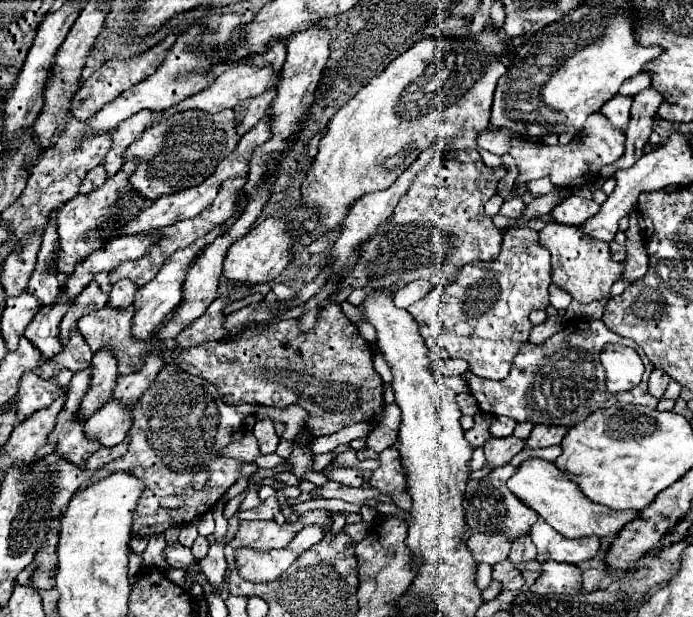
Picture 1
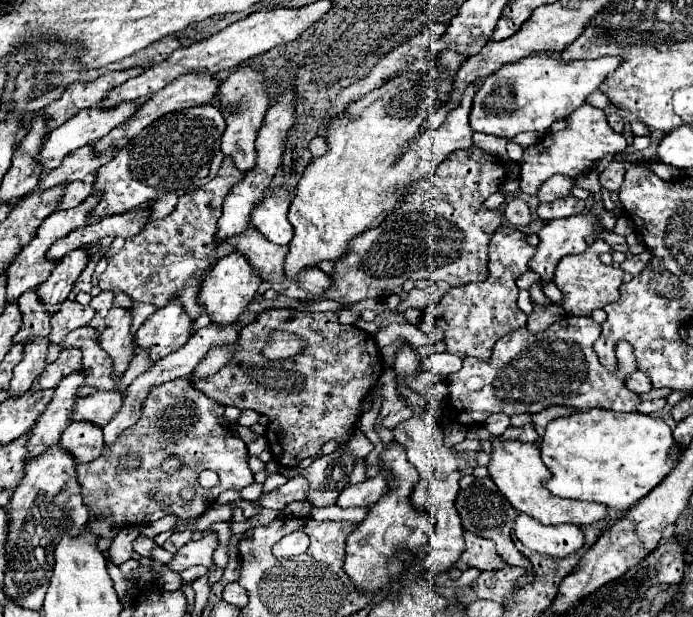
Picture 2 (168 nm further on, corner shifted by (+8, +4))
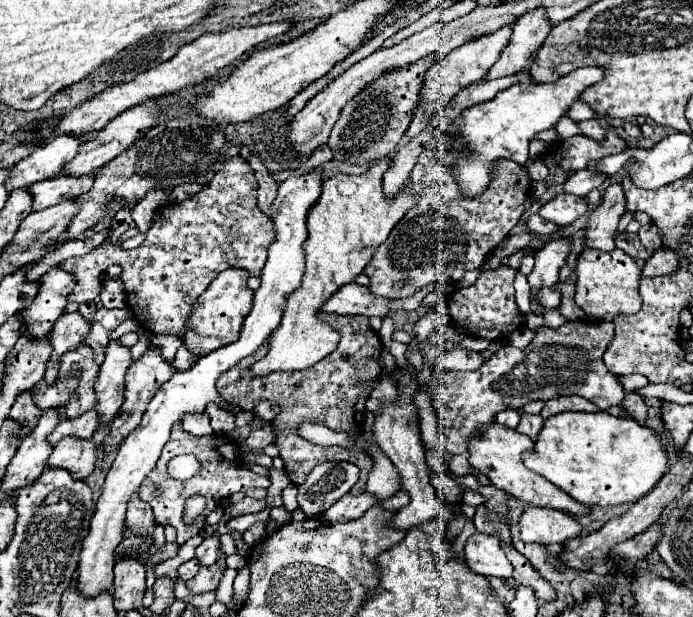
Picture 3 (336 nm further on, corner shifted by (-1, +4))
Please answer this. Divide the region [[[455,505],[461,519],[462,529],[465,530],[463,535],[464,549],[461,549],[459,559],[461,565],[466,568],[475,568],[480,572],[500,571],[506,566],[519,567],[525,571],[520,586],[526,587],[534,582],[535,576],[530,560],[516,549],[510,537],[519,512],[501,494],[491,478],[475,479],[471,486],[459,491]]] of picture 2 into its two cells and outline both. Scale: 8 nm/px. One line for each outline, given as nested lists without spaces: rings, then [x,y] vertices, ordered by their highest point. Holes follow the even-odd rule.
[[[491,478],[475,479],[471,486],[468,486],[465,490],[459,491],[455,505],[461,519],[463,530],[473,532],[481,538],[491,540],[491,542],[495,544],[496,553],[504,559],[504,563],[506,563],[508,567],[523,568],[525,576],[523,580],[520,581],[521,587],[526,587],[526,585],[534,582],[535,576],[530,560],[516,549],[510,537],[519,512],[517,512],[512,504],[508,502],[508,499],[501,494]]]
[[[464,531],[464,549],[459,563],[466,568],[484,571],[500,571],[506,567],[504,559],[496,553],[495,544],[473,532]]]

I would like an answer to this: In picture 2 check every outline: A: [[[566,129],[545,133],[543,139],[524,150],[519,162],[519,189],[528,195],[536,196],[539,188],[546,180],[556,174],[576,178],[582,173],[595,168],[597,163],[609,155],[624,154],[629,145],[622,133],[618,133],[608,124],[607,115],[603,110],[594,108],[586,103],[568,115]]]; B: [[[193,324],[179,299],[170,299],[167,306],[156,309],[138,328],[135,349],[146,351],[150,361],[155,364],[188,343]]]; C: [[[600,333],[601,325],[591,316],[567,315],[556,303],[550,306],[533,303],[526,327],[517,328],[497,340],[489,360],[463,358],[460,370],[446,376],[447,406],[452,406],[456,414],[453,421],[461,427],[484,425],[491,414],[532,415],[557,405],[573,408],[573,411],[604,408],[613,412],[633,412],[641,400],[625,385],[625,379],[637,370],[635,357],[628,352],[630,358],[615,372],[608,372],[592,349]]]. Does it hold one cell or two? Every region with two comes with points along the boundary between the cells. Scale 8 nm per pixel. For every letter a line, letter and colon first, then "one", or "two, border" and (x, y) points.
A: one
B: one
C: two, border (565, 314), (542, 331), (534, 333), (526, 327)

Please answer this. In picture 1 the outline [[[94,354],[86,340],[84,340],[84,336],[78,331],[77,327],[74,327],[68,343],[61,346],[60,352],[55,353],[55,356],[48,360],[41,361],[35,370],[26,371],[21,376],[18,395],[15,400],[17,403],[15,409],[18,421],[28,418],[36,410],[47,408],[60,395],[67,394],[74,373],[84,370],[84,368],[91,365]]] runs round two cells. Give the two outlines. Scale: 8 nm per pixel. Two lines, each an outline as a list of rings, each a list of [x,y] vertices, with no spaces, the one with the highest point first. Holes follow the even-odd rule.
[[[74,327],[68,343],[61,346],[60,352],[55,353],[55,356],[48,360],[41,361],[33,371],[44,379],[56,376],[62,368],[68,368],[76,373],[91,365],[94,354],[84,340],[84,336],[77,327]]]
[[[62,368],[56,376],[48,377],[48,379],[40,377],[37,372],[26,371],[21,376],[15,400],[18,421],[28,418],[36,410],[47,408],[60,395],[67,394],[73,375],[74,372],[68,368]]]

